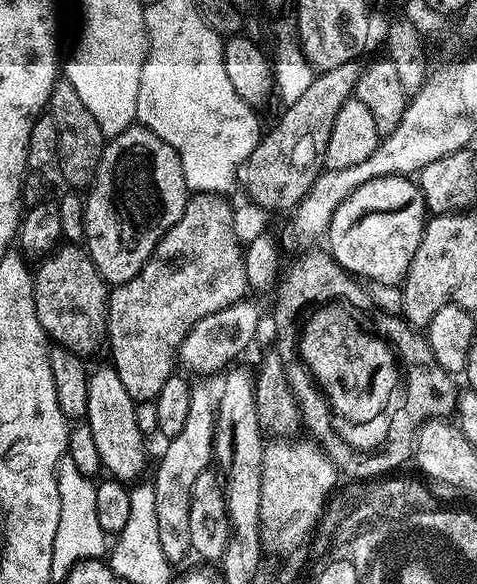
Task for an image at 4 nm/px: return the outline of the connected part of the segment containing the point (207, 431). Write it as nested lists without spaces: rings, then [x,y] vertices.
[[[205,374],[191,382],[191,407],[188,409],[187,423],[173,439],[169,440],[152,477],[152,487],[158,516],[160,543],[167,559],[178,565],[191,552],[189,514],[191,512],[192,485],[200,473],[209,470],[214,457],[214,427],[218,406],[225,393],[223,374]]]

